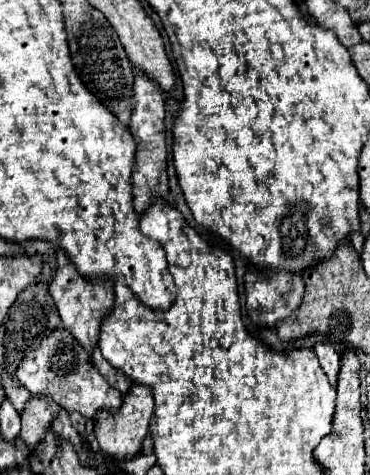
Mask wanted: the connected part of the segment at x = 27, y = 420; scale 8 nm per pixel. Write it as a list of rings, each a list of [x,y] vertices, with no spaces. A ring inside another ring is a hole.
[[[45,395],[29,399],[29,403],[25,405],[25,411],[21,411],[23,429],[19,435],[29,449],[33,449],[37,443],[43,441],[45,431],[49,429],[57,413],[59,413],[59,405],[53,403],[53,399]]]

